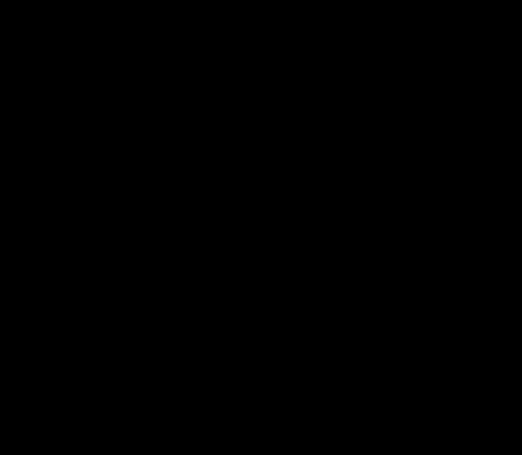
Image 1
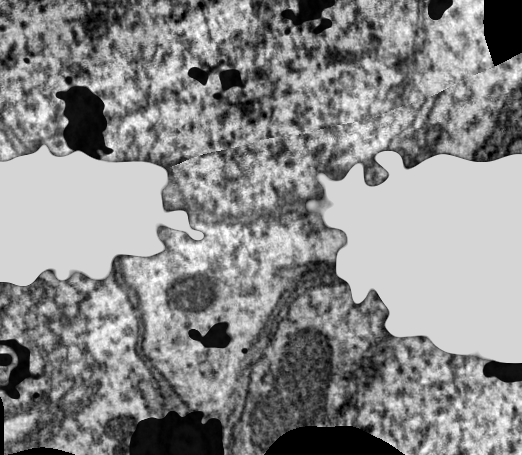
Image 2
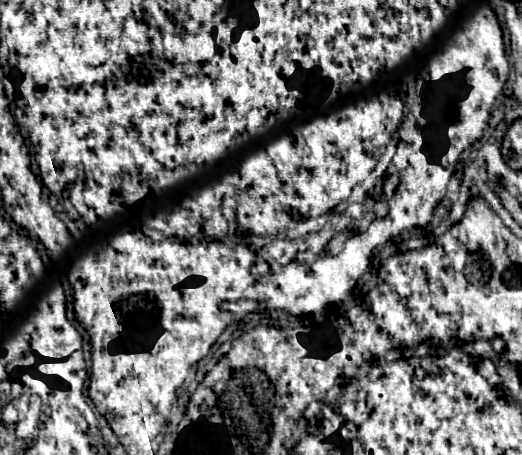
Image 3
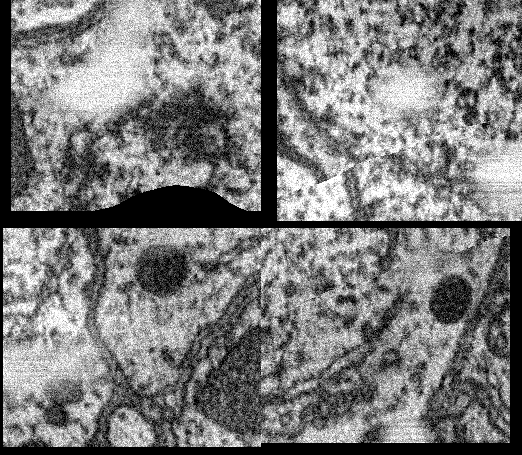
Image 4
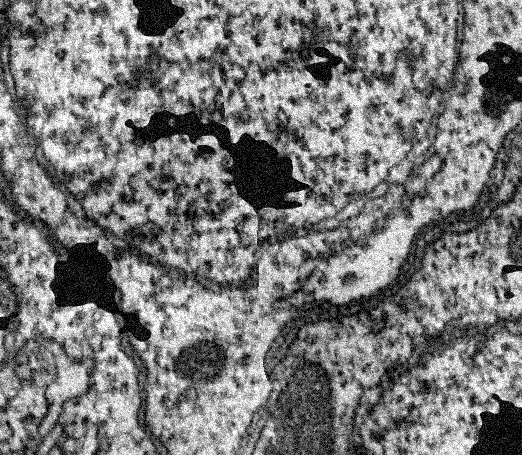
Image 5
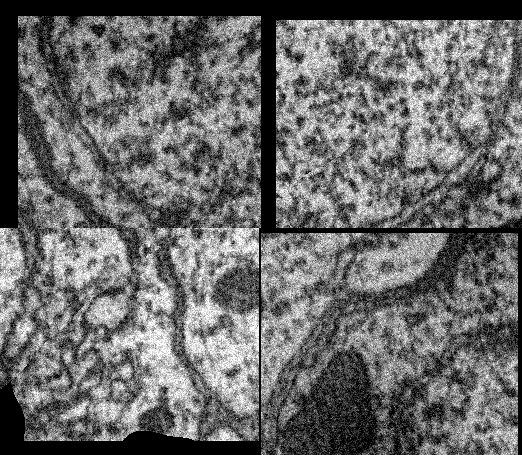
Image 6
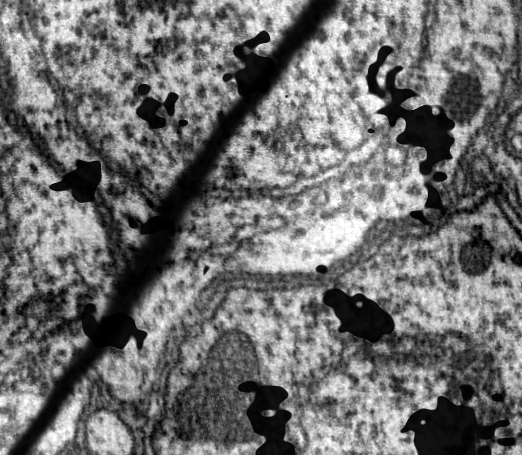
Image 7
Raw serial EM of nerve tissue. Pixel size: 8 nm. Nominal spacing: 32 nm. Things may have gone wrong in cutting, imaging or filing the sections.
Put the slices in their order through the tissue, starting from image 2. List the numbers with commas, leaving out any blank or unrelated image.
2, 3, 5, 6, 7, 4

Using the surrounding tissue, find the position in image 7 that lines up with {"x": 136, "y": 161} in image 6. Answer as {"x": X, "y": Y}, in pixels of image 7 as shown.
{"x": 96, "y": 111}

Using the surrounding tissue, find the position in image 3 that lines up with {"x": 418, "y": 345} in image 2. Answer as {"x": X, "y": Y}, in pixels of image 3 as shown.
{"x": 363, "y": 399}

